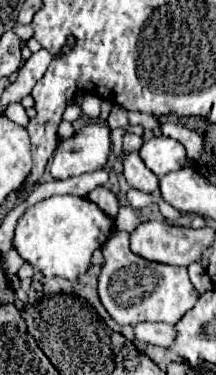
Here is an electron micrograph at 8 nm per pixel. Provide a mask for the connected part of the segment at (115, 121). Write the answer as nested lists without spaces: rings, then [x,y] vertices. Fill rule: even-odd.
[[[113,105],[113,111],[111,111],[111,115],[109,115],[109,125],[111,125],[113,129],[123,127],[123,129],[127,129],[127,131],[131,131],[131,133],[143,135],[143,127],[131,127],[131,125],[129,125],[129,121],[127,121],[127,111],[125,111],[121,105]]]

